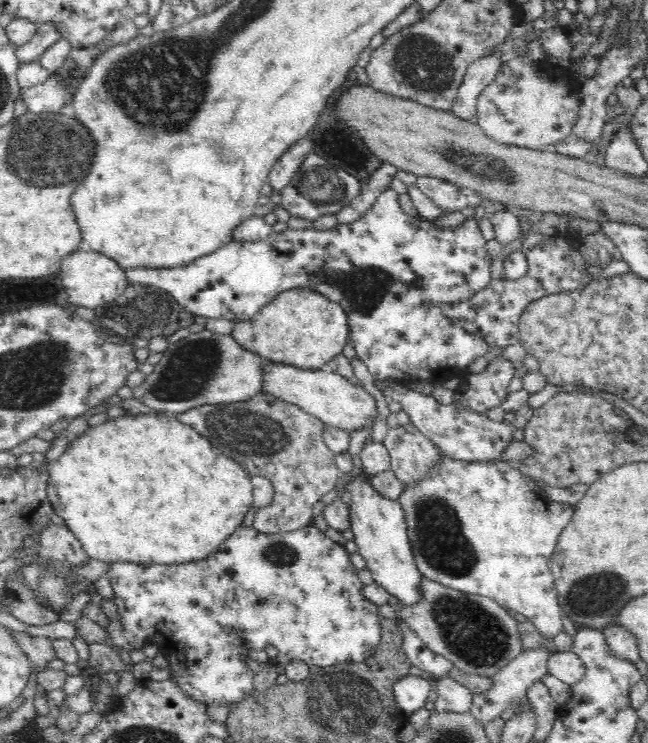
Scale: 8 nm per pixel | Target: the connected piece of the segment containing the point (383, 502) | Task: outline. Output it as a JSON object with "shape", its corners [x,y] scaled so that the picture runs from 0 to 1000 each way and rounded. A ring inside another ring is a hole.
{"shape":[[[556,630],[528,643],[525,665],[535,677],[545,727],[579,783],[603,801],[611,801],[622,816],[639,813],[648,802],[647,783],[651,773],[640,760],[622,684],[616,673],[586,665],[568,645],[569,641]]]}

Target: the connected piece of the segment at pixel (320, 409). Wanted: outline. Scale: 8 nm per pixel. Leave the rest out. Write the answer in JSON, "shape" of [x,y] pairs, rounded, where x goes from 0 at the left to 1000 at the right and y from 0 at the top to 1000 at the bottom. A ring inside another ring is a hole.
{"shape":[[[414,486],[407,487],[400,501],[403,501],[404,528],[435,541],[461,546],[498,571],[526,576],[539,583],[562,576],[574,583],[583,557],[580,537],[562,521],[543,517],[528,505],[500,495],[475,498]]]}

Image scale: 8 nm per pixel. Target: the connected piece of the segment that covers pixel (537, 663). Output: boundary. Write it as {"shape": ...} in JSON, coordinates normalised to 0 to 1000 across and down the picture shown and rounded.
{"shape":[[[840,857],[843,869],[830,869],[824,875],[807,873],[799,883],[790,886],[778,899],[765,903],[761,911],[761,923],[750,933],[730,934],[730,942],[727,948],[728,960],[731,965],[738,966],[738,970],[744,970],[747,974],[772,965],[772,960],[790,945],[796,945],[799,939],[809,939],[813,937],[815,926],[824,921],[824,918],[835,917],[835,914],[847,906],[846,888],[850,883],[850,875],[858,875],[852,857]]]}

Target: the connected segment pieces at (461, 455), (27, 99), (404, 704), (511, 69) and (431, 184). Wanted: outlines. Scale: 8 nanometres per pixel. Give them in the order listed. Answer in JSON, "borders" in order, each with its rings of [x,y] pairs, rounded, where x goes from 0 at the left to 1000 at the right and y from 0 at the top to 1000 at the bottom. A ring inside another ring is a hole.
{"borders":[[[[619,514],[599,517],[591,529],[596,538],[620,544],[633,567],[676,602],[681,614],[719,622],[775,622],[775,614],[784,606],[781,600],[792,592],[790,569],[759,565],[750,556],[725,550],[722,545],[682,544],[668,532],[647,529]]],[[[77,100],[68,113],[32,118],[29,129],[43,152],[90,153],[105,136],[111,137],[114,127],[110,127],[106,121],[99,121],[97,116],[91,113],[91,105]]],[[[634,907],[611,918],[605,929],[611,950],[627,964],[631,964],[640,956],[654,953],[657,945],[670,937],[670,922],[665,915],[657,915],[650,910],[636,910]]],[[[798,74],[778,83],[759,110],[748,116],[738,128],[733,140],[733,156],[744,179],[772,195],[806,198],[833,203],[855,203],[863,192],[870,192],[884,182],[883,175],[895,159],[895,132],[889,129],[889,113],[883,108],[855,108],[843,100],[827,82]]],[[[645,238],[642,250],[687,287],[711,285],[718,280],[738,280],[747,272],[736,258],[679,240]]]]}

